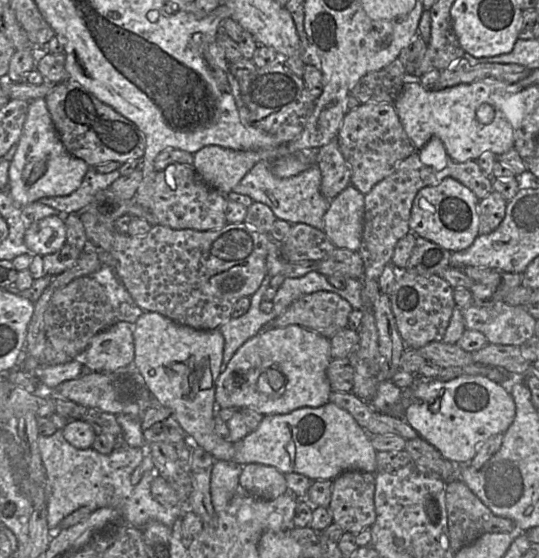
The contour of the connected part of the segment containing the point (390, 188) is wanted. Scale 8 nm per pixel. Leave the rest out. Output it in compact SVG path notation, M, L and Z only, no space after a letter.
M417 150L404 159L396 170L377 183L369 193L364 195L364 219L359 254L363 260L361 304L372 308L379 295L379 277L388 264L392 264L392 255L397 242L411 230L409 219L413 200L418 191L427 186L438 185L445 177L451 177L471 190L481 200L492 189L492 179L484 175L475 160L463 163L453 161L448 155L442 161L435 159L435 165L423 164Z

